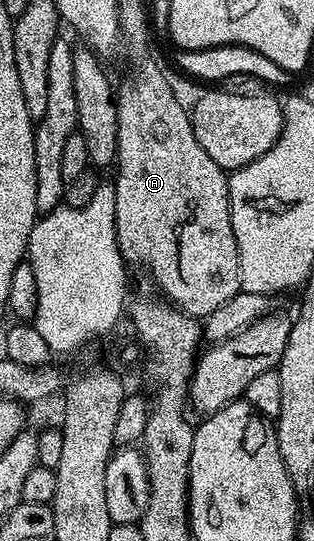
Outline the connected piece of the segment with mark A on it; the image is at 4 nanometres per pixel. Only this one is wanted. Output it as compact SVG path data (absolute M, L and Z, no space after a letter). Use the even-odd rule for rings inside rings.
M139 62L131 70L131 75L120 85L117 90L117 101L119 104L119 156L117 159L117 171L119 175L113 179L115 187L115 231L117 232L117 244L123 254L123 261L127 264L136 262L139 266L144 266L151 273L151 278L163 289L162 297L171 305L183 310L196 320L202 320L207 315L217 312L221 304L225 304L234 294L240 293L239 285L239 253L237 252L237 240L233 236L233 220L231 219L231 201L229 200L229 188L227 180L228 171L222 170L201 148L197 136L191 127L191 116L188 107L183 107L179 103L177 95L171 91L171 86L167 83L165 75L159 71L159 66L155 62Z

